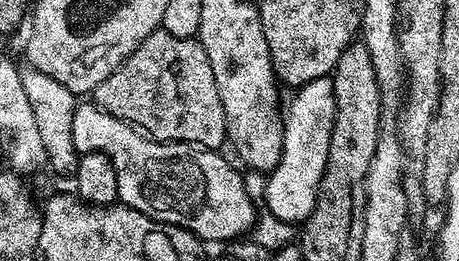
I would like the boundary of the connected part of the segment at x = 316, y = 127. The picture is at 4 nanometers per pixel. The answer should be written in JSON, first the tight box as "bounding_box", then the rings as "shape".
{"bounding_box":[266,76,335,225],"shape":[[[322,76],[308,84],[302,84],[294,93],[291,105],[286,105],[283,116],[283,149],[281,162],[266,177],[266,211],[278,220],[294,225],[310,216],[315,208],[319,183],[325,174],[325,162],[329,158],[329,138],[333,138],[335,99],[330,76]]]}

